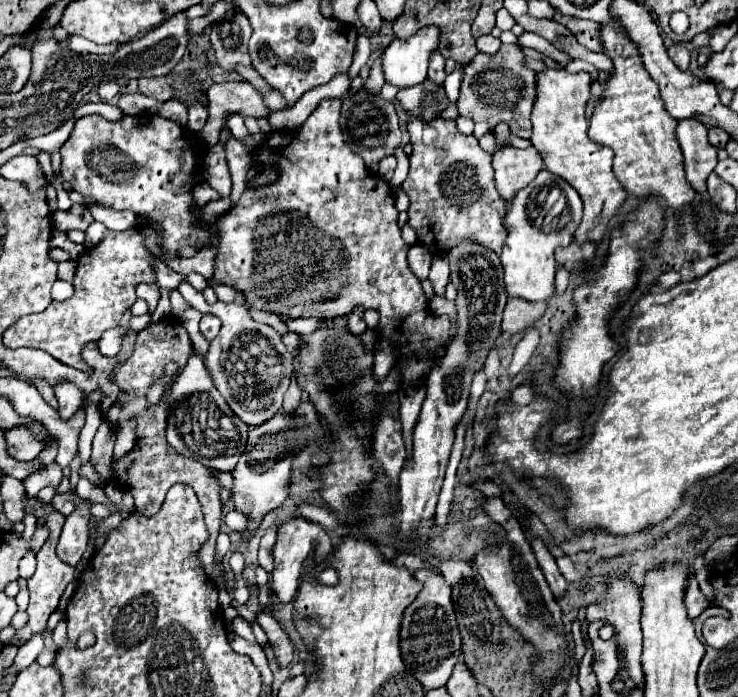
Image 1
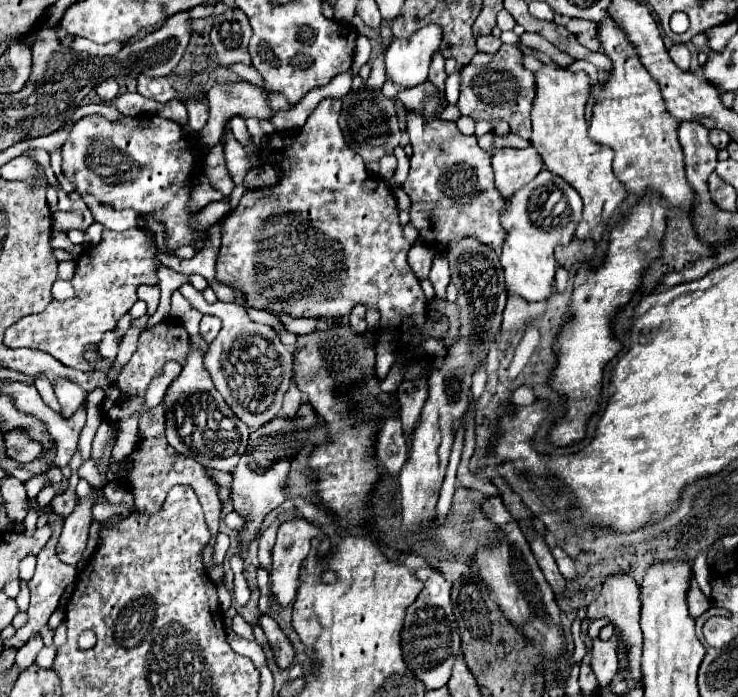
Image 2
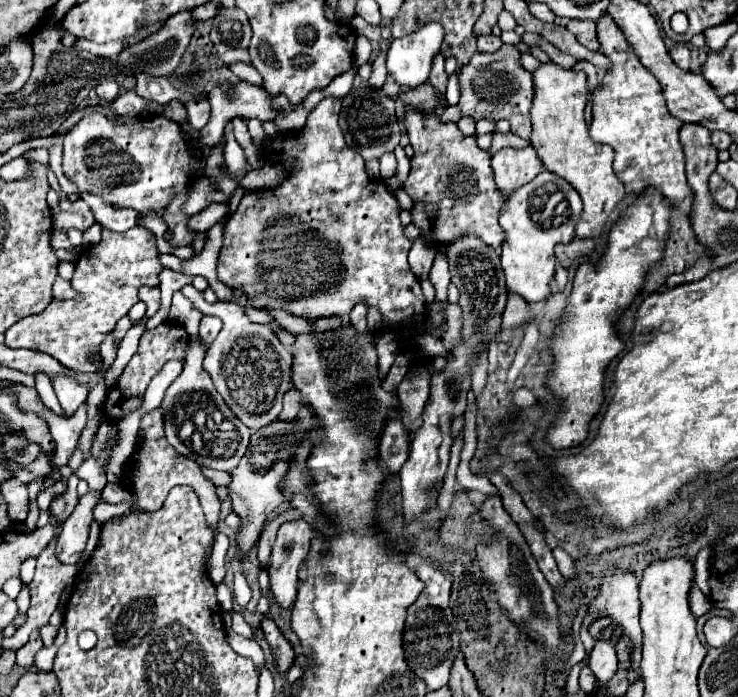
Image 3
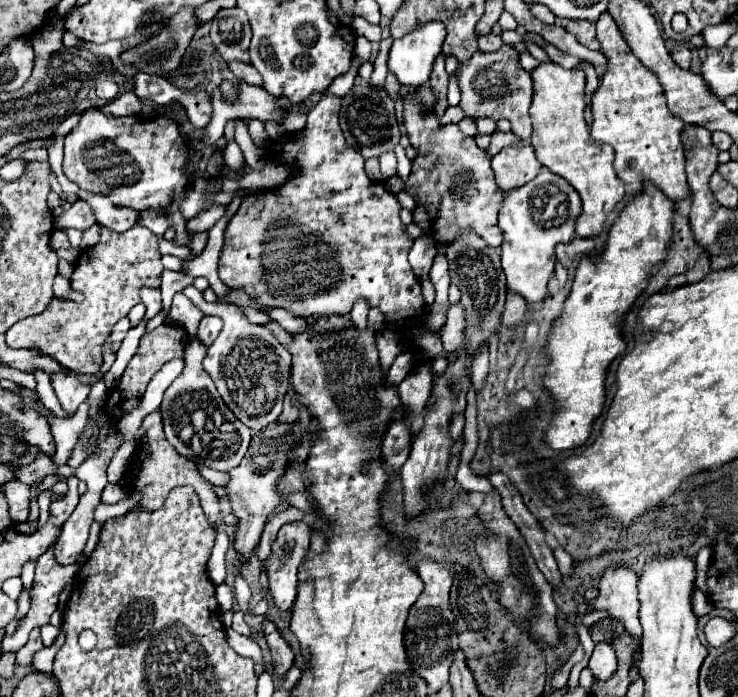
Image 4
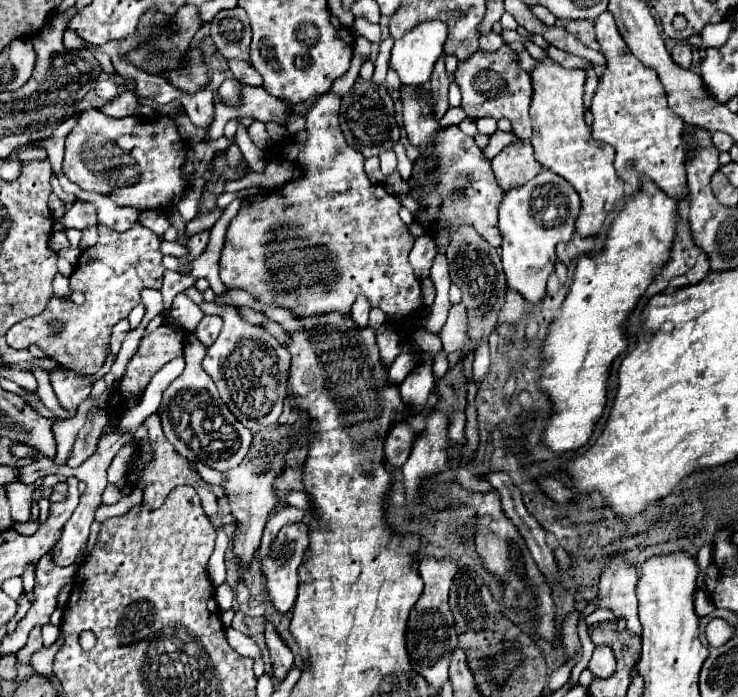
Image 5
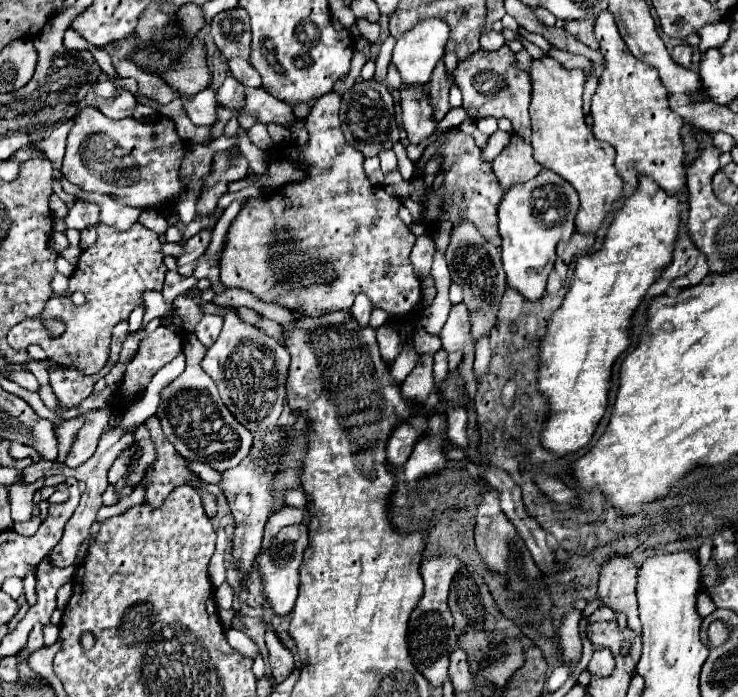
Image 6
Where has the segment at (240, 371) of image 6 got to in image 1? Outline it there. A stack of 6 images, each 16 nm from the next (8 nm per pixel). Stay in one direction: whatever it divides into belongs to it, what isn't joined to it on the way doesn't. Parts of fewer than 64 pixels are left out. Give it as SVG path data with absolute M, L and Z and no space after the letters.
M188 282L178 286L178 292L200 312L212 312L222 320L222 328L218 336L212 340L210 350L206 354L206 368L212 372L214 384L240 420L248 426L262 424L268 416L274 416L282 408L284 392L288 390L290 376L294 372L294 356L284 346L282 336L268 324L256 322L248 308L240 302L224 304L216 302L208 306L204 296L196 292Z

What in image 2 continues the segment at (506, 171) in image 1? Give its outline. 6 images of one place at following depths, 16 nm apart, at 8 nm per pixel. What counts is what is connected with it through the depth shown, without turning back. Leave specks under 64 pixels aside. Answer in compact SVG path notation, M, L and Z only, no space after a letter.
M534 146L524 150L500 148L492 156L492 168L496 174L496 188L504 200L510 200L514 192L532 182L532 178L544 168Z

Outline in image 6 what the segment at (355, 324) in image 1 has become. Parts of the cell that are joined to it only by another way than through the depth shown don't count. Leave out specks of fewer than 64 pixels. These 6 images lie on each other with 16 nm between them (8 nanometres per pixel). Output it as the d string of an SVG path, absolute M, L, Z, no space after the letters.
M358 296L352 304L352 318L360 324L360 326L366 326L368 320L370 320L370 310L372 310L372 304L366 296Z

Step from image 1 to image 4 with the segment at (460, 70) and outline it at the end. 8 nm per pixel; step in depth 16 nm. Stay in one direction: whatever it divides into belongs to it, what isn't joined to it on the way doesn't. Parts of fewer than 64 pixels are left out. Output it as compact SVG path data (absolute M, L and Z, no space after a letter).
M452 76L448 82L448 104L458 106L458 102L460 102L460 88L458 88L456 76Z

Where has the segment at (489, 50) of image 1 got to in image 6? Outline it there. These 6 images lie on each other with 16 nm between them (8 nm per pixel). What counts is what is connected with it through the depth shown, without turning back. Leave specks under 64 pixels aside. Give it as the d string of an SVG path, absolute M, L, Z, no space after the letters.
M490 30L488 34L484 34L484 36L480 38L480 48L486 50L486 52L494 52L494 50L498 50L500 46L504 46L504 36L502 36L500 32Z

